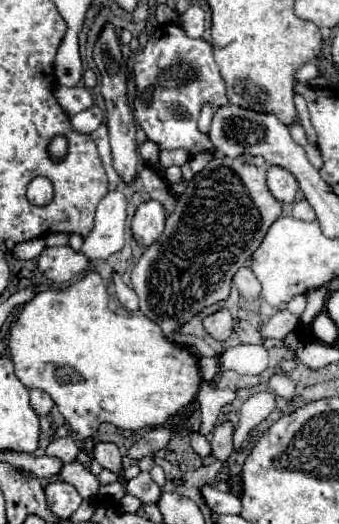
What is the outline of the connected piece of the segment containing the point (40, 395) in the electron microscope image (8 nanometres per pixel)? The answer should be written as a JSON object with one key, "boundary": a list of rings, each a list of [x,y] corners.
{"boundary":[[[31,390],[31,408],[41,416],[41,414],[49,414],[53,408],[53,400],[49,398],[49,394],[45,394],[43,390]]]}

